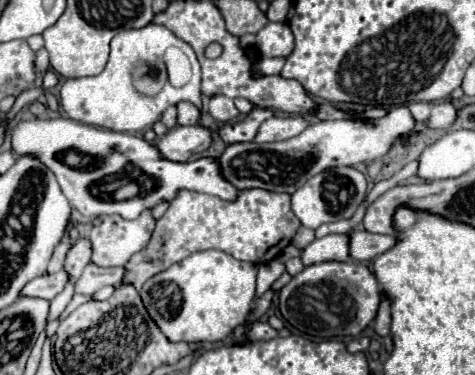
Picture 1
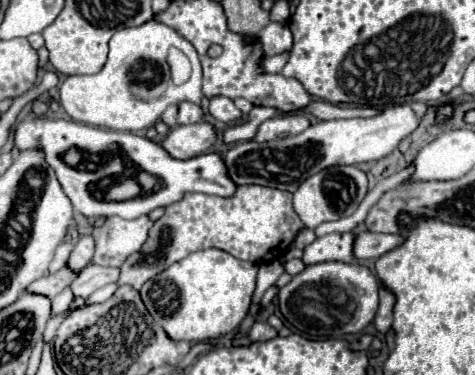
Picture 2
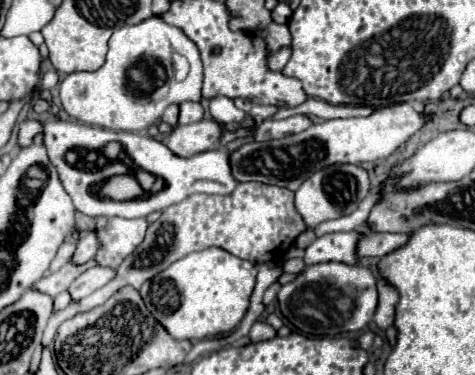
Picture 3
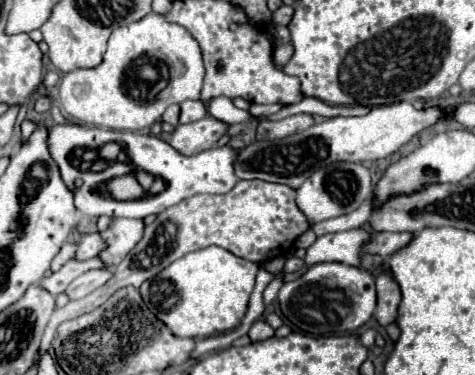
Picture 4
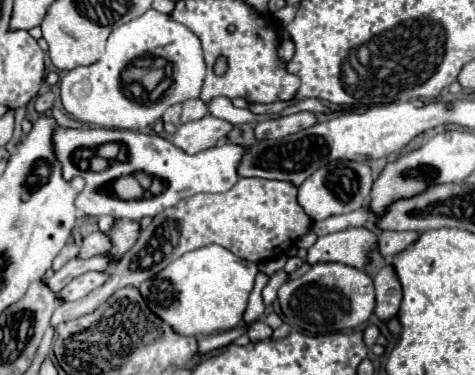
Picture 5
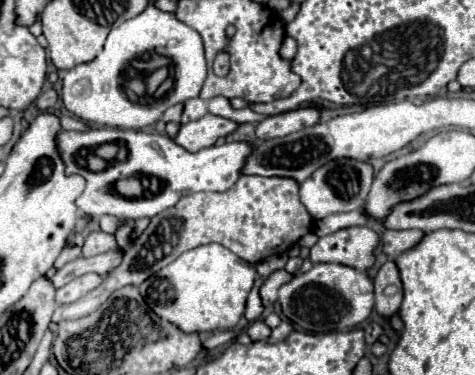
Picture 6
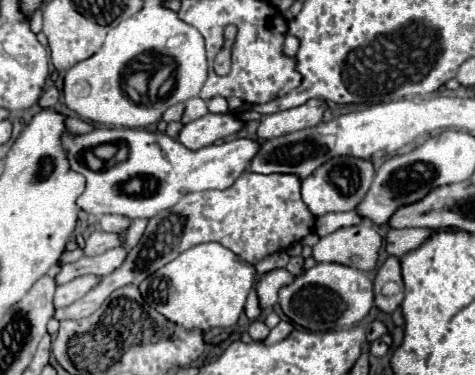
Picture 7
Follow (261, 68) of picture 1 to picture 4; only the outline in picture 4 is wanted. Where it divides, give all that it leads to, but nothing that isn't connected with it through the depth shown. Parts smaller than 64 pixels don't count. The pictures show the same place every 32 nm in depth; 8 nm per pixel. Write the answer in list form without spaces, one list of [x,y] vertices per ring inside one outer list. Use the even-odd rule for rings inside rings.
[[[282,44],[282,46],[278,46],[278,48],[274,50],[274,56],[272,56],[274,66],[276,66],[276,68],[284,68],[284,64],[290,60],[292,52],[294,52],[294,50],[292,50],[290,44]]]

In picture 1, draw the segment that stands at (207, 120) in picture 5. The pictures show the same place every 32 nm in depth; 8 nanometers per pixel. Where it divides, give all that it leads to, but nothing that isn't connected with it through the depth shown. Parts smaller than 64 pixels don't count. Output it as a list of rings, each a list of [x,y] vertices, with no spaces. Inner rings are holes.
[[[176,126],[166,132],[154,146],[166,160],[172,162],[188,162],[190,156],[206,150],[212,142],[212,132],[204,126]]]

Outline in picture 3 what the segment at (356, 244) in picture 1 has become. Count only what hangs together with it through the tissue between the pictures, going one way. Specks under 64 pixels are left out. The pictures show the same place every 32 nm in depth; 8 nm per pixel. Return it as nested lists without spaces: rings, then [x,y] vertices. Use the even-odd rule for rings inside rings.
[[[366,232],[358,240],[356,254],[358,258],[364,256],[376,256],[382,258],[390,254],[392,250],[400,248],[408,240],[408,234],[378,234],[378,232]]]

